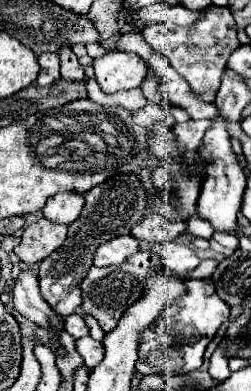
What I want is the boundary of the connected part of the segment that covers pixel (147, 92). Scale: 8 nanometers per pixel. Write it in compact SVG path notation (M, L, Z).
M147 79L143 85L141 85L141 89L143 89L143 95L147 97L147 101L151 101L151 103L159 103L159 105L163 105L165 103L165 99L163 99L163 93L161 93L161 87L159 87L159 79Z

